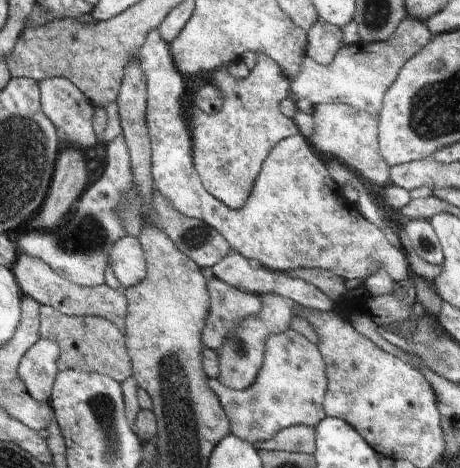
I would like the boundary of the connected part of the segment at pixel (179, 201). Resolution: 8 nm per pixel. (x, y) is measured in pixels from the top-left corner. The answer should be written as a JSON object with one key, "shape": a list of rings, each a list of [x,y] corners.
{"shape":[[[151,29],[147,33],[137,56],[147,85],[146,121],[152,148],[154,188],[179,214],[190,219],[202,220],[225,238],[231,250],[237,251],[247,260],[255,258],[261,267],[275,272],[289,273],[297,269],[325,269],[340,276],[343,280],[349,278],[365,280],[383,266],[395,283],[412,278],[406,253],[393,247],[376,225],[367,221],[354,204],[349,204],[343,198],[340,186],[332,179],[325,162],[322,162],[321,158],[311,150],[312,144],[300,133],[277,143],[272,148],[254,182],[249,198],[241,208],[237,210],[229,208],[209,194],[194,165],[192,147],[194,142],[185,117],[187,114],[183,113],[181,103],[186,91],[186,77],[174,65],[169,45],[161,38],[157,29]]]}

